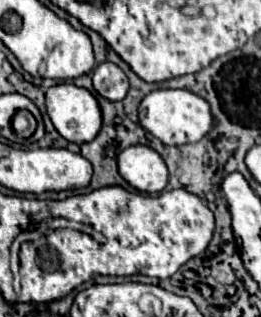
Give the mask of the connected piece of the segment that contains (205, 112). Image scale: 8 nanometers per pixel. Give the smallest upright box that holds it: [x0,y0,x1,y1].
[139,90,213,146]

